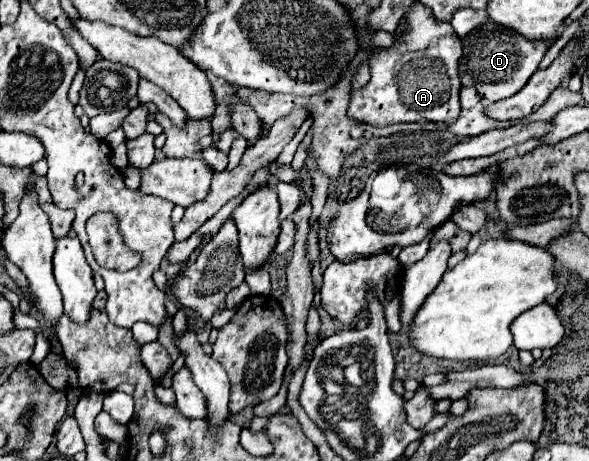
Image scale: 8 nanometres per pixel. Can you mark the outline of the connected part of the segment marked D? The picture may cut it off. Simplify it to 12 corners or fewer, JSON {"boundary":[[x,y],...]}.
{"boundary":[[492,21],[468,33],[462,85],[492,103],[520,91],[548,49]]}

